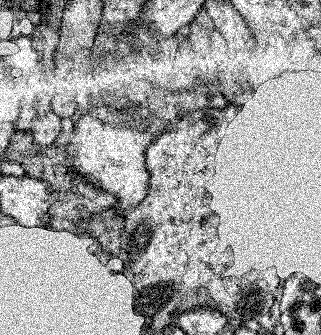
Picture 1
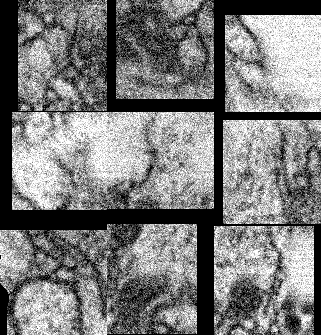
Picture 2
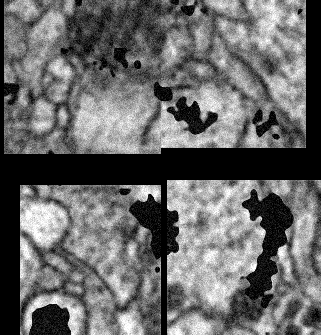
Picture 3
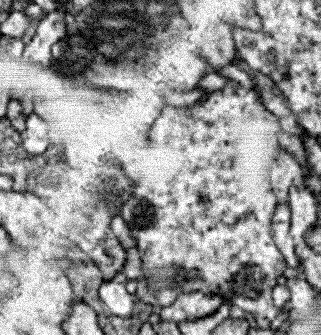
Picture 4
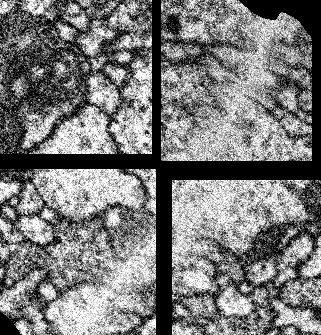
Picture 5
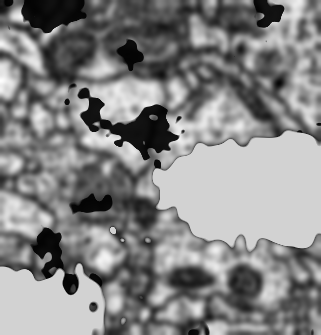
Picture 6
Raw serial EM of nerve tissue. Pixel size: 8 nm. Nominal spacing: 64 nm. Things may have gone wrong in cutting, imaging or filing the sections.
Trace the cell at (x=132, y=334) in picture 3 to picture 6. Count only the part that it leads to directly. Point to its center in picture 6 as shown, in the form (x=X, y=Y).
(x=111, y=296)

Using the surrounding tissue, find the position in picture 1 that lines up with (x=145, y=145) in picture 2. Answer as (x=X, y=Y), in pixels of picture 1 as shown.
(x=143, y=165)

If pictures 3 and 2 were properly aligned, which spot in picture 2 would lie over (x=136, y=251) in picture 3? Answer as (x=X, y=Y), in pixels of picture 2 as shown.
(x=111, y=229)

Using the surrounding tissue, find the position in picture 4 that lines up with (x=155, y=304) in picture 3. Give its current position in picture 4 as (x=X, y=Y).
(x=140, y=280)

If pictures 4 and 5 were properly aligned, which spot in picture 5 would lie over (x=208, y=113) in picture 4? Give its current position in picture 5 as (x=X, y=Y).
(x=144, y=98)

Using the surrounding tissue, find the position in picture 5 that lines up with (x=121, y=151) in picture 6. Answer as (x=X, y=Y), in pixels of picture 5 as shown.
(x=111, y=192)

